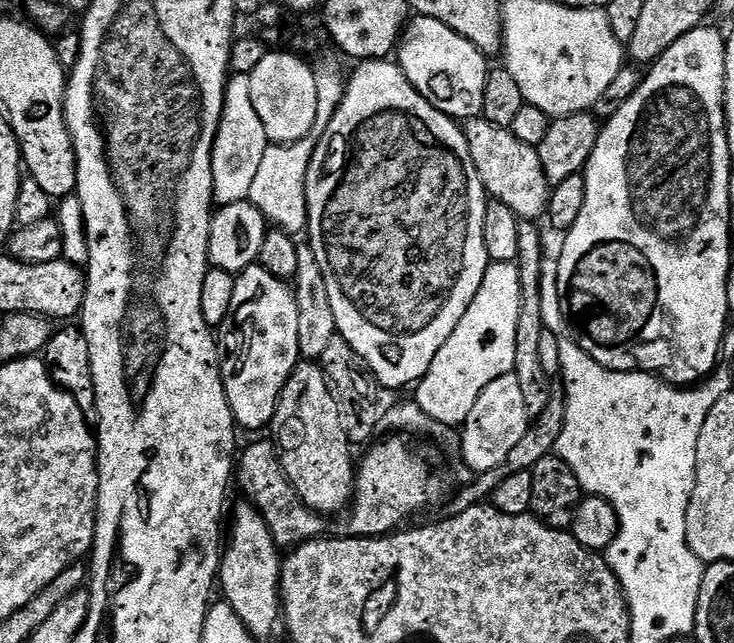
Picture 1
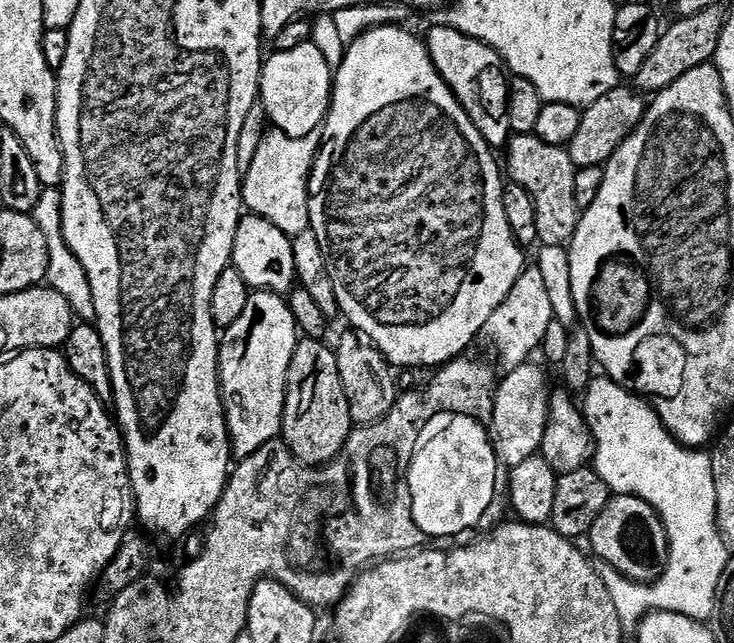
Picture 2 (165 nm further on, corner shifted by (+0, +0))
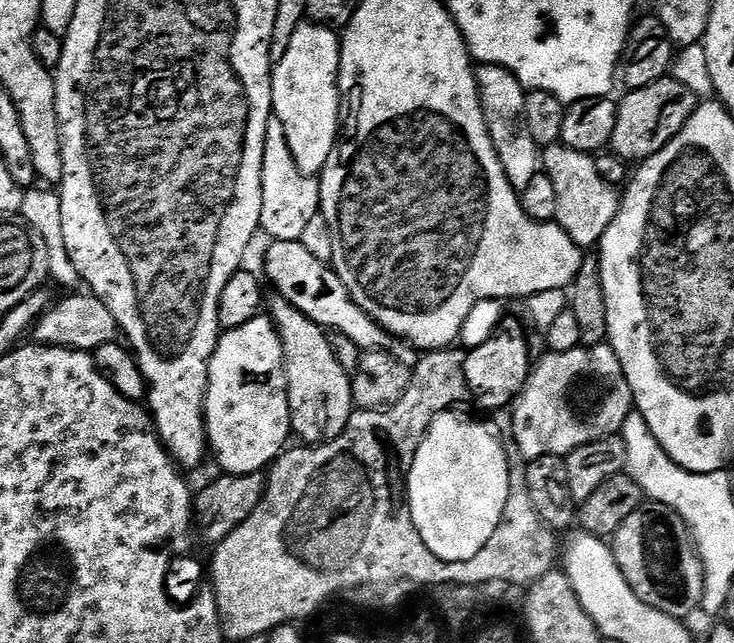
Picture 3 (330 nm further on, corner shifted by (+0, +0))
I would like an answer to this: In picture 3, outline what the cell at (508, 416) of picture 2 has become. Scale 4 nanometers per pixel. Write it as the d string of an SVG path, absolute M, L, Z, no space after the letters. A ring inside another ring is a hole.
M611 343L579 346L565 353L549 351L545 355L541 358L540 365L531 369L528 380L511 409L514 438L528 462L544 455L565 458L588 443L607 440L609 436L617 435L623 429L624 420L634 411L634 389L629 373L622 366Z

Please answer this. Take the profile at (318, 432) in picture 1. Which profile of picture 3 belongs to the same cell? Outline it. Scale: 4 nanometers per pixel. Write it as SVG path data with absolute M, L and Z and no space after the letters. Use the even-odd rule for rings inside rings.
M276 298L273 299L272 312L270 311L271 319L274 321L277 332L280 333L280 341L284 347L284 372L288 375L288 401L290 402L290 410L292 411L292 430L298 437L301 436L303 443L308 446L315 446L318 444L329 444L334 438L338 438L346 430L348 419L352 417L354 405L352 403L352 376L345 368L338 362L338 358L332 349L332 341L329 333L321 328L319 324L315 324L310 318L306 318L306 314L302 314L292 304L288 304L285 300Z

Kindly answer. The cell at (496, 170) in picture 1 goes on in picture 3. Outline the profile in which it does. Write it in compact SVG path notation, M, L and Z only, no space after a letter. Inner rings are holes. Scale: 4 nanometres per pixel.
M559 142L547 145L542 152L543 171L554 182L554 190L558 190L558 210L556 211L556 220L560 227L564 228L572 241L582 250L595 249L599 245L601 238L606 234L610 222L614 220L620 209L621 193L615 192L609 181L601 178L598 174L598 166L595 159L589 153L579 152L573 148L567 148Z

